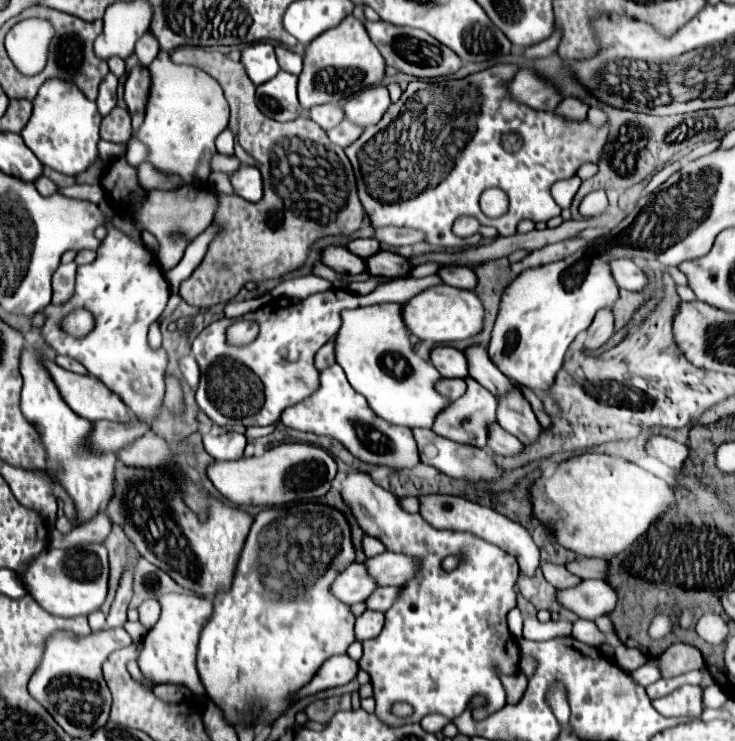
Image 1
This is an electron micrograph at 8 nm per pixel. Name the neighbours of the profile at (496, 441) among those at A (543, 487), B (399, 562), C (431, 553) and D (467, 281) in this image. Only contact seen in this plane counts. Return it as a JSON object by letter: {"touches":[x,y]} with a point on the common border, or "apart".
{"A":"apart","B":"apart","C":"apart","D":"apart"}

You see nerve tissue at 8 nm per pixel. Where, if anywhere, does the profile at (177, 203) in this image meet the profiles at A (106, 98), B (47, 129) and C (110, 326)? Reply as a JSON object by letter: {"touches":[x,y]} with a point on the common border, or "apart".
{"A":"apart","B":"apart","C":{"touches":[159,263]}}

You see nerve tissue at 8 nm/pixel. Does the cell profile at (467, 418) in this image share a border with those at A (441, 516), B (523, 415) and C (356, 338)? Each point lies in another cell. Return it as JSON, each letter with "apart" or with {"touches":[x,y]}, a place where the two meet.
{"A":"apart","B":{"touches":[496,409]},"C":{"touches":[440,414]}}

